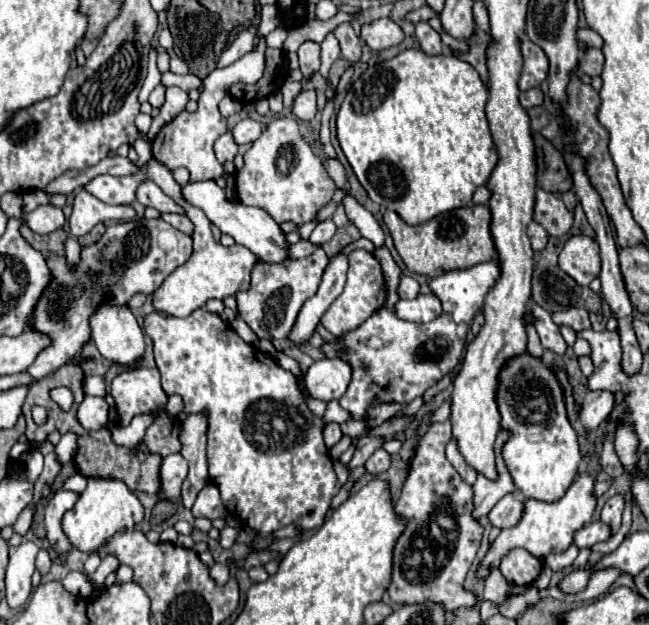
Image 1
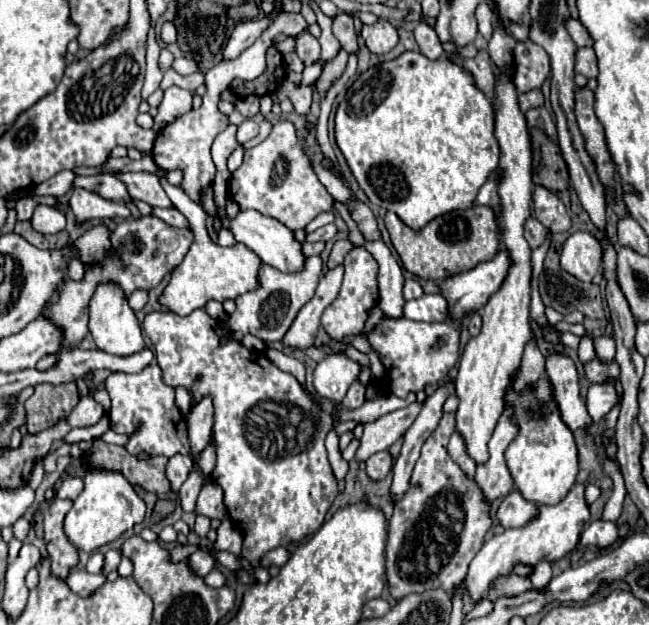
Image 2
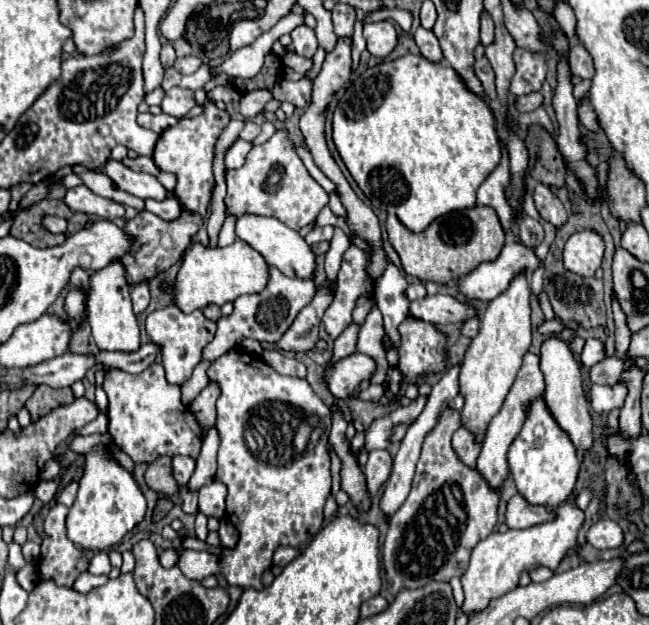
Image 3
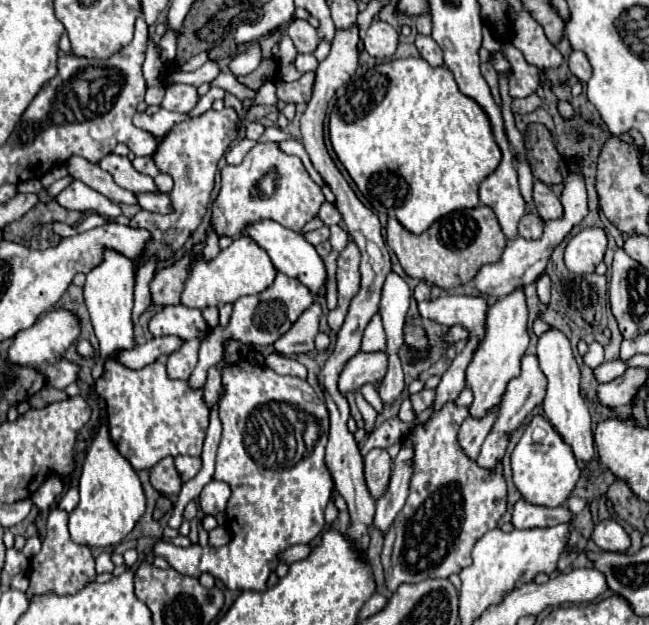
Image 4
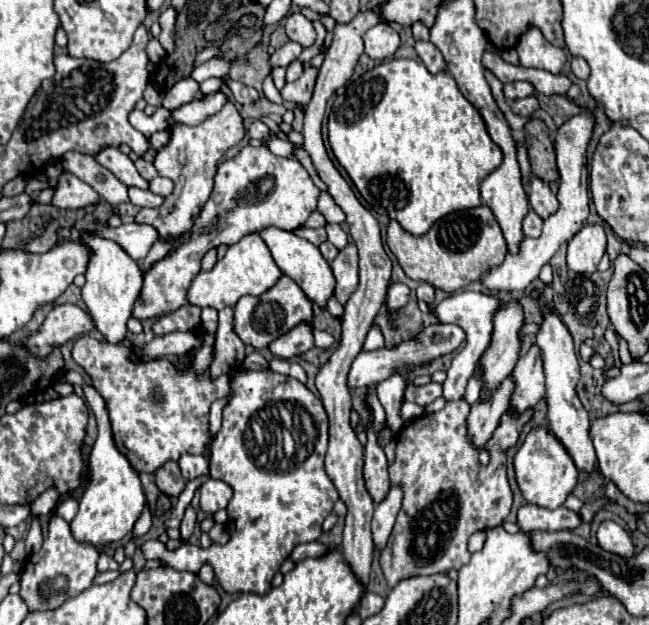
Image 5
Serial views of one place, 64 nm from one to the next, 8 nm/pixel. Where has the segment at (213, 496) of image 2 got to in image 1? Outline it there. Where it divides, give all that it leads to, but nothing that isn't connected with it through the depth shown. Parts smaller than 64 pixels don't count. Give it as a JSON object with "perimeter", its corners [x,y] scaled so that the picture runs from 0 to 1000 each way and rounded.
{"perimeter":[[[320,771],[308,784],[308,790],[305,790],[305,797],[302,797],[299,810],[296,810],[296,822],[299,826],[314,826],[320,832],[348,829],[348,813],[345,813],[345,806],[339,800],[339,787],[327,771]]]}

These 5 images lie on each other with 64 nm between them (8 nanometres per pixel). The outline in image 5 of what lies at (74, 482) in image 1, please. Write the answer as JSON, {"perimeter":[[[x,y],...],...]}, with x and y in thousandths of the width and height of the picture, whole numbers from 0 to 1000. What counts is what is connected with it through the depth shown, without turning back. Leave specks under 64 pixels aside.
{"perimeter":[[[105,790],[105,794],[86,810],[86,819],[89,819],[92,826],[99,826],[102,835],[108,835],[108,832],[117,826],[117,819],[120,819],[120,797],[117,797],[114,790]]]}

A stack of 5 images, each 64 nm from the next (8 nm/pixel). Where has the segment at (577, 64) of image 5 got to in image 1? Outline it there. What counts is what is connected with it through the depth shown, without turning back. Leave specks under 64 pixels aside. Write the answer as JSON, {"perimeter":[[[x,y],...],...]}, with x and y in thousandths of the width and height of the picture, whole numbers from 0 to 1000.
{"perimeter":[[[909,77],[903,86],[897,86],[894,93],[894,112],[906,122],[924,122],[928,118],[928,106],[931,106],[931,86],[921,77]]]}

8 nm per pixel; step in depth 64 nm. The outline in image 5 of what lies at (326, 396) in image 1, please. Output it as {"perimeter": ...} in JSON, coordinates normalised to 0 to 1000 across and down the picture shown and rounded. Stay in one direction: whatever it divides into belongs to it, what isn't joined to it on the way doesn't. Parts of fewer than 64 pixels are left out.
{"perimeter":[[[669,518],[669,522],[659,522],[641,544],[619,547],[613,557],[586,557],[586,560],[576,560],[576,563],[561,563],[558,560],[539,586],[533,614],[536,614],[536,621],[576,618],[586,608],[595,608],[604,598],[604,589],[616,589],[616,595],[626,595],[635,586],[644,586],[644,582],[659,579],[659,576],[672,576],[681,566],[690,566],[690,563],[703,560],[715,547],[715,541],[718,541],[715,528],[703,518]]]}

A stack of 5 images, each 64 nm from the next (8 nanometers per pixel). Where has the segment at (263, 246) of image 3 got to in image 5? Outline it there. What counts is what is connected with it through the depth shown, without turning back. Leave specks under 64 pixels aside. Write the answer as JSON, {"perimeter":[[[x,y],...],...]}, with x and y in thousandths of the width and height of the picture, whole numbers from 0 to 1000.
{"perimeter":[[[413,362],[413,365],[401,368],[398,374],[410,387],[410,394],[416,397],[416,406],[419,406],[425,426],[435,432],[435,438],[447,442],[471,467],[471,474],[481,483],[487,483],[487,486],[493,486],[499,493],[502,483],[505,483],[505,477],[515,470],[515,454],[518,451],[515,451],[515,442],[512,442],[512,429],[496,413],[493,400],[481,387],[456,378],[453,371],[444,371],[444,368],[425,365],[425,362]]]}

